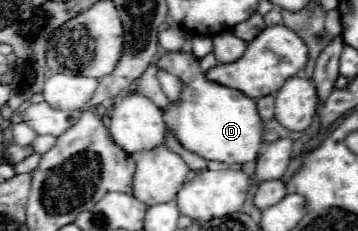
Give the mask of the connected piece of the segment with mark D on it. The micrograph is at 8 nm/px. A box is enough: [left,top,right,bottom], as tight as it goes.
[158,52,262,164]

